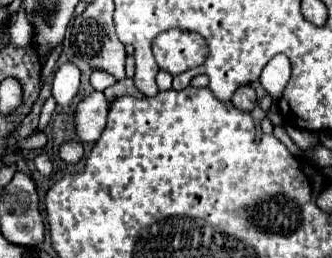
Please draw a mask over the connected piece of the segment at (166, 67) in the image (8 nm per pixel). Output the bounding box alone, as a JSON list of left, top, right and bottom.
[153,27,207,75]

